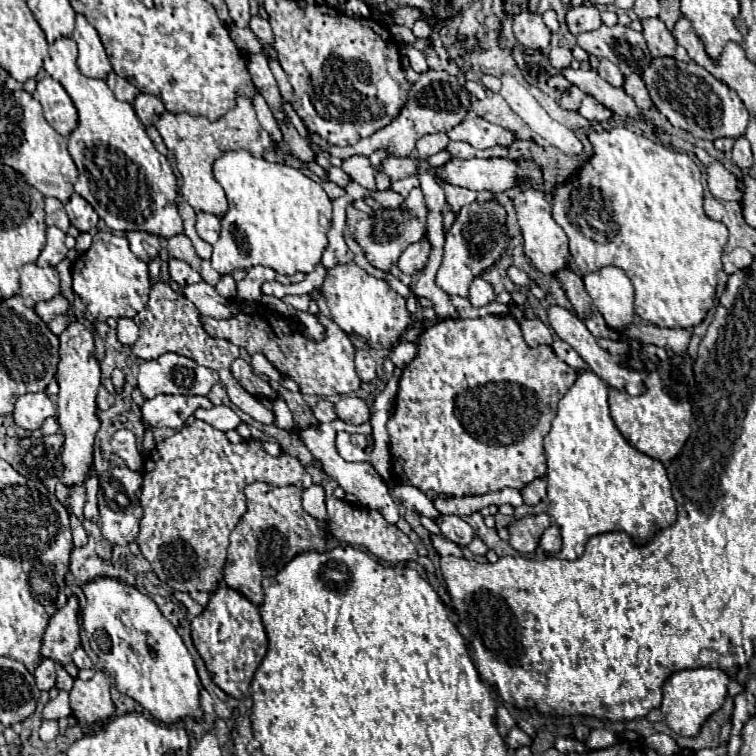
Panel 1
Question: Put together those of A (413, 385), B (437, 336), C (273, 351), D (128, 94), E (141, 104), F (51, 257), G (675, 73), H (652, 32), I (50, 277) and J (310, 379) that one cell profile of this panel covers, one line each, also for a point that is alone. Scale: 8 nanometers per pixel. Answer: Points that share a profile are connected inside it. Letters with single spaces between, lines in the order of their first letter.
A B
C J
D
E
F
G
H
I

